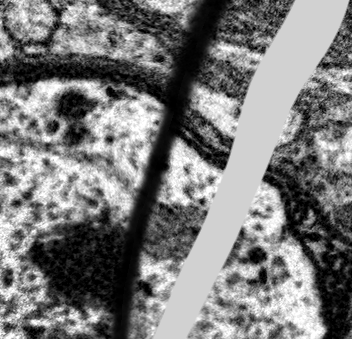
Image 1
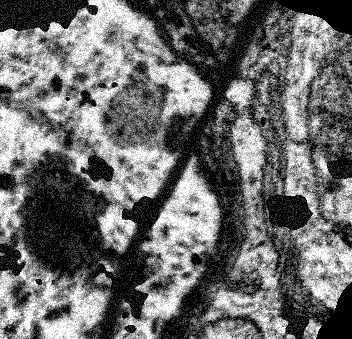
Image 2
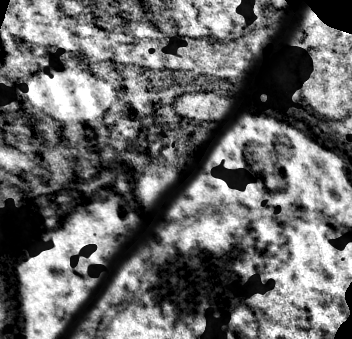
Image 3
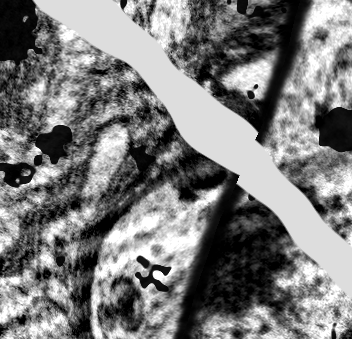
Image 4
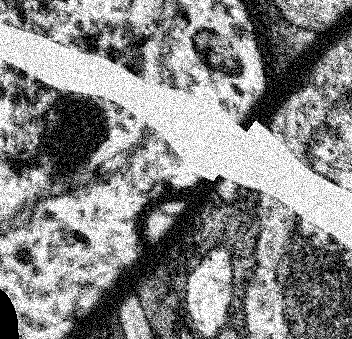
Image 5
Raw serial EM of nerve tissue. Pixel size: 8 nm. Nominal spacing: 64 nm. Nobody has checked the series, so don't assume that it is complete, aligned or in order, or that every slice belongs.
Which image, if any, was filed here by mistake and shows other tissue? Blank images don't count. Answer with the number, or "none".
none

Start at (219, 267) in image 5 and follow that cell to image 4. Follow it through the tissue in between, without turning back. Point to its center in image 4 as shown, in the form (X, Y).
(172, 12)

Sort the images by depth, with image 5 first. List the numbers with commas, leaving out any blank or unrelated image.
5, 3, 4, 2, 1

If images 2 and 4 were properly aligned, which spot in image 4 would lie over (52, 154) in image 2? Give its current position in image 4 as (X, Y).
(303, 183)

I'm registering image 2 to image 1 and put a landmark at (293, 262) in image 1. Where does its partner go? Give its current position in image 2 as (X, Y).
(152, 32)

